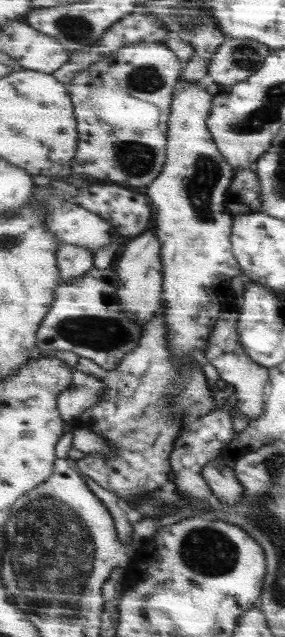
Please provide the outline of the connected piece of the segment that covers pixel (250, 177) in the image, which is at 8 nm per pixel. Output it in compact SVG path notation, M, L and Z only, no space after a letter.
M257 164L240 169L228 192L227 212L235 218L242 214L261 213L263 209L263 186Z

